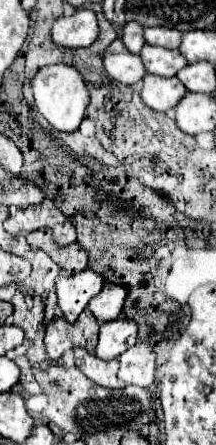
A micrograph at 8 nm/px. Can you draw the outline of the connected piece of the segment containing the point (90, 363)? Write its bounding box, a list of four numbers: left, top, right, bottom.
[73,349,125,389]

